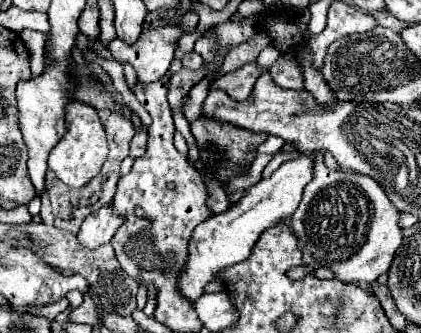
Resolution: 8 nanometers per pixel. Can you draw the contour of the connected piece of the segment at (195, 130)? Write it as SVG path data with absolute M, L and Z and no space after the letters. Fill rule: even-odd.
M201 117L191 125L191 133L197 141L201 163L215 173L223 189L227 189L227 181L231 177L243 175L249 169L249 165L257 157L257 147L267 139L267 133L253 133L239 127L229 127L229 123L213 123L213 119L201 119Z

